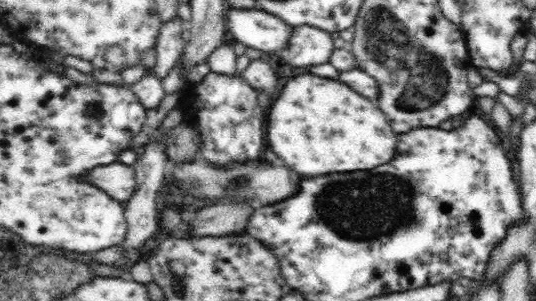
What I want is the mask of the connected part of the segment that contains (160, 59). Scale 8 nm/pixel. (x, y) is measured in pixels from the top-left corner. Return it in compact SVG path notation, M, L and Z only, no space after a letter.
M175 16L169 22L162 22L157 36L156 64L150 68L150 72L159 80L163 80L173 67L181 61L184 46L187 42L183 41L181 33L183 28L189 28L190 21L185 22L179 16Z

